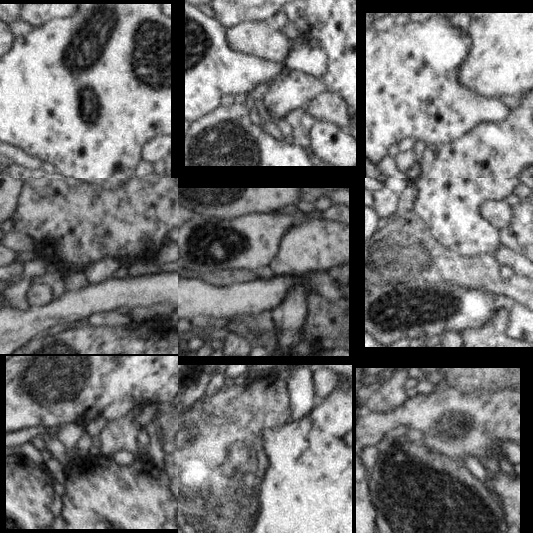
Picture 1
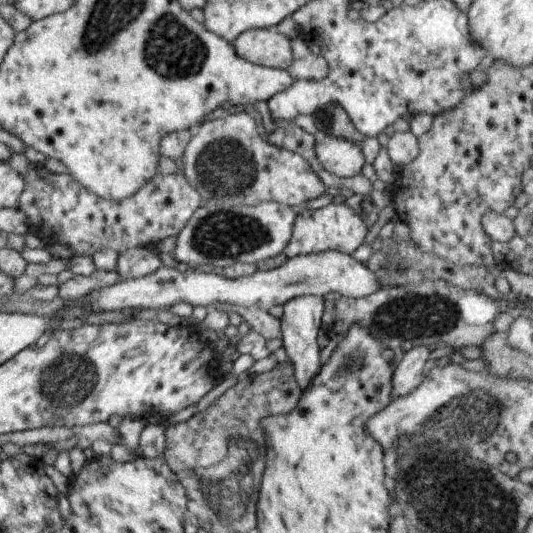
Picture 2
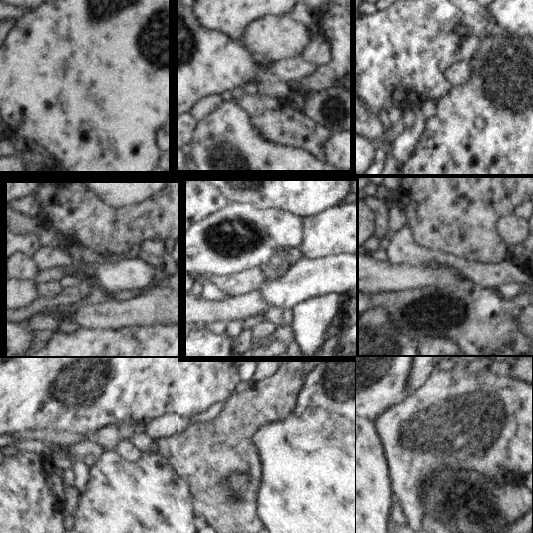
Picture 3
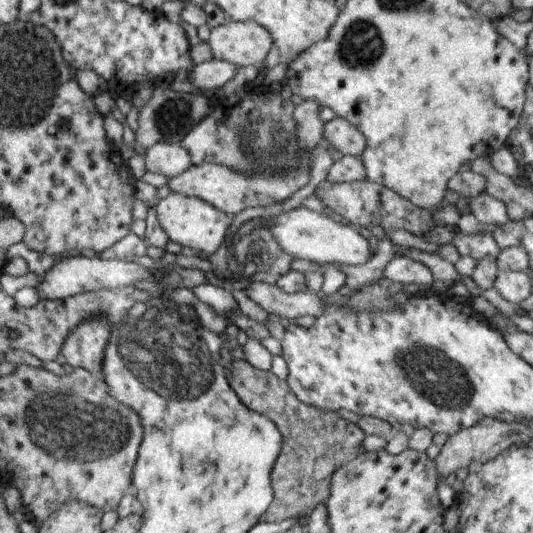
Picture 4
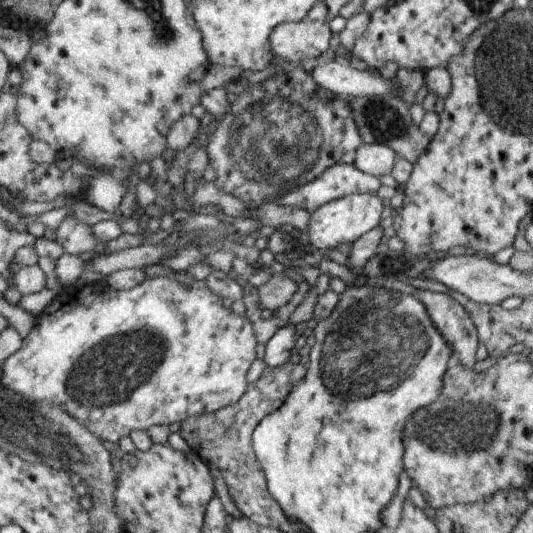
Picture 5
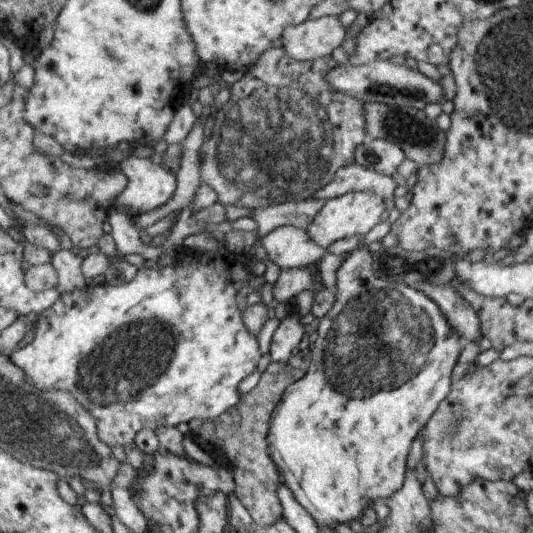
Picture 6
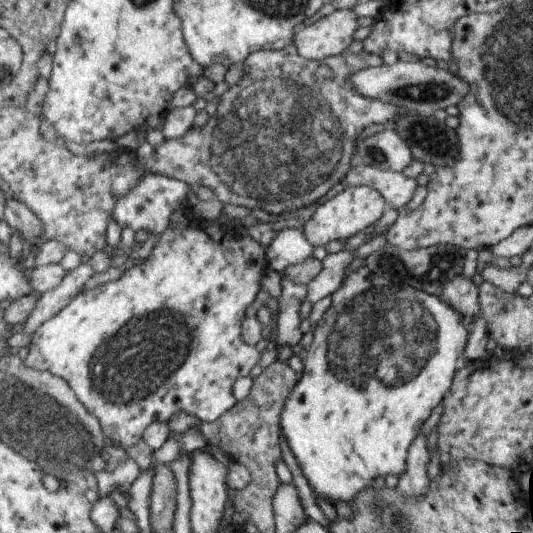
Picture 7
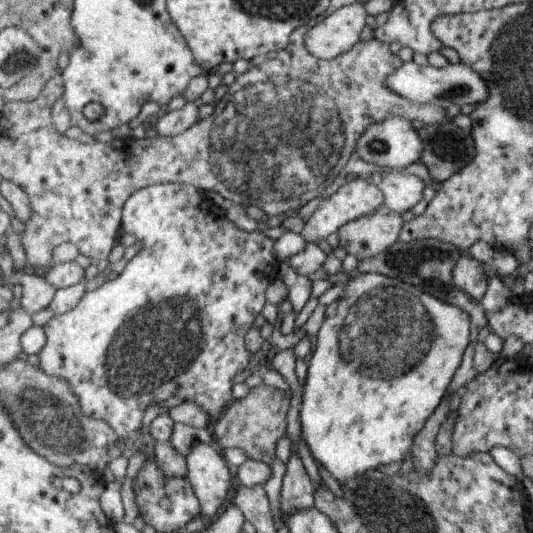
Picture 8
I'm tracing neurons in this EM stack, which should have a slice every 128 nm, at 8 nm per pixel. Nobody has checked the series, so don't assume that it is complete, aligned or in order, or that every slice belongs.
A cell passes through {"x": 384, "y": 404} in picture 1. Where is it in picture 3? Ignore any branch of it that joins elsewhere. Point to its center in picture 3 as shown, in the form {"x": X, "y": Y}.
{"x": 433, "y": 350}

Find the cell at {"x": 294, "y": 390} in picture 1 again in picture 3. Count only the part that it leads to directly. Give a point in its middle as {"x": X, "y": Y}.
{"x": 309, "y": 320}

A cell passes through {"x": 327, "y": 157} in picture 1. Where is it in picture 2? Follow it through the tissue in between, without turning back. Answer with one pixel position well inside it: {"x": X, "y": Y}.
{"x": 338, "y": 157}

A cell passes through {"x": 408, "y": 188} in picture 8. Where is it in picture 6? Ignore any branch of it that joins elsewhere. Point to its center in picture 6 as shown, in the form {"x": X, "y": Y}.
{"x": 352, "y": 178}

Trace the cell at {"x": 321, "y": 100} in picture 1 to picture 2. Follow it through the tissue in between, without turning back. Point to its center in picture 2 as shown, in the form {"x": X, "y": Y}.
{"x": 332, "y": 120}

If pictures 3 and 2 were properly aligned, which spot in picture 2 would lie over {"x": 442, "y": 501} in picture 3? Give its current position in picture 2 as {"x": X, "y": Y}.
{"x": 444, "y": 500}

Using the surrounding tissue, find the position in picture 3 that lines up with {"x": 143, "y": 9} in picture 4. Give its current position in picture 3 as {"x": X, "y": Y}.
{"x": 389, "y": 5}

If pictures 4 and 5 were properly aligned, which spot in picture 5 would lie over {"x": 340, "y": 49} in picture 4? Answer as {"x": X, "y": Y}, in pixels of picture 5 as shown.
{"x": 192, "y": 49}

